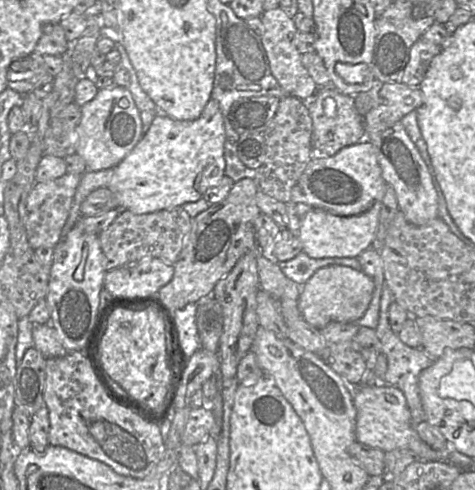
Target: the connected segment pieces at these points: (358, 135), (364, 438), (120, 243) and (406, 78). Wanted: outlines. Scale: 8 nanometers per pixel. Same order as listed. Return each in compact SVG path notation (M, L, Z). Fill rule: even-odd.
M332 83L327 87L318 87L312 96L302 99L302 102L312 119L311 144L315 149L314 158L333 156L346 146L367 140L363 119L354 104L354 96L339 92Z
M376 385L351 388L356 409L355 436L359 443L389 452L397 448L410 449L412 442L422 440L412 426L411 413L401 390Z
M182 206L148 214L134 214L126 209L120 210L115 221L99 235L105 256L105 270L110 271L132 264L144 257L159 258L174 265L191 227L192 218Z
M420 37L411 47L408 62L403 70L401 82L410 87L419 87L432 59L442 47Z

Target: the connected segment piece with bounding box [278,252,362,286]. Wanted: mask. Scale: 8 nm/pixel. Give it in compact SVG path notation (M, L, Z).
M300 252L289 261L278 262L278 265L287 278L300 286L304 286L317 270L330 265L347 266L362 271L357 258L334 257L313 259L305 252Z

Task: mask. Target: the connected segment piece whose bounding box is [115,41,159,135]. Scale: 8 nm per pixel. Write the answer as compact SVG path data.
M124 41L123 43L115 43L115 48L121 55L122 67L125 68L130 75L130 85L128 89L131 92L136 106L140 112L142 121L142 134L144 135L149 130L154 118L158 115L159 109L152 99L141 88L136 71L125 50Z

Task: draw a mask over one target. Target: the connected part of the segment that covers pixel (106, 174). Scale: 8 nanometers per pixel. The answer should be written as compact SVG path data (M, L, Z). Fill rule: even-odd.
M108 168L100 171L87 170L81 178L73 198L72 206L68 219L62 229L61 239L63 239L70 230L76 225L79 218L82 216L80 207L82 202L93 191L106 187L114 175L114 168Z

